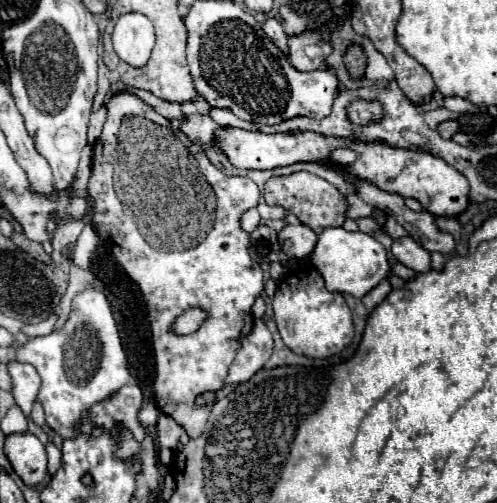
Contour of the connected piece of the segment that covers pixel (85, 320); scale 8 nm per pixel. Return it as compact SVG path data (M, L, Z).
M88 289L72 303L66 325L46 337L34 337L16 349L16 359L36 367L42 385L38 401L44 407L46 423L64 439L72 437L76 423L92 403L98 403L128 383L128 361L120 343L116 321L108 299Z

